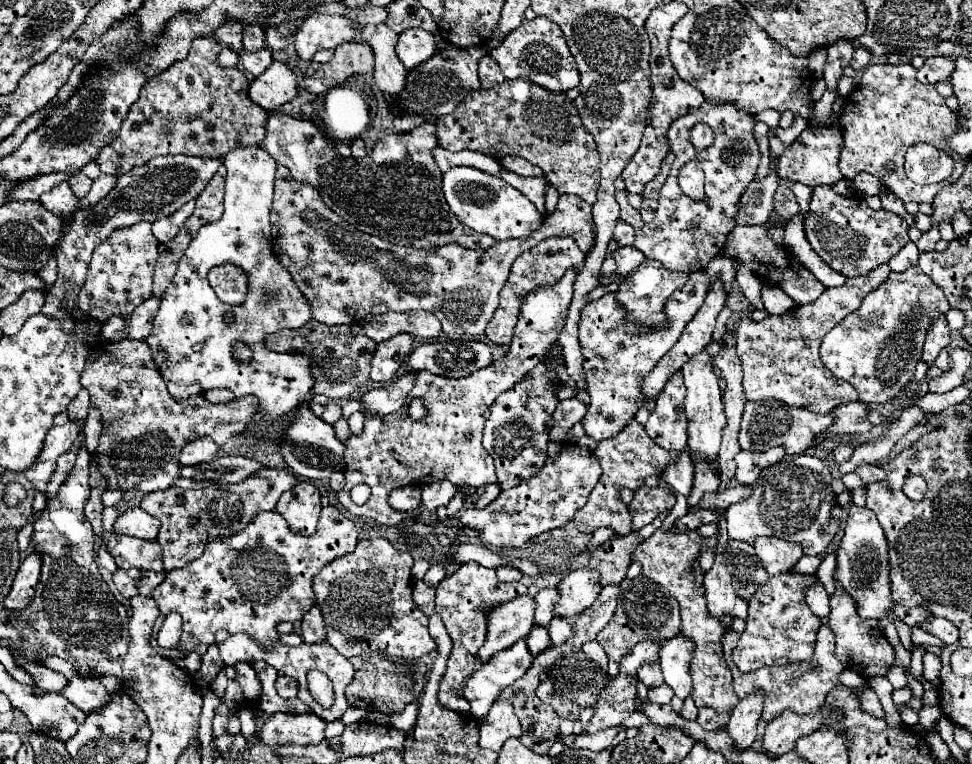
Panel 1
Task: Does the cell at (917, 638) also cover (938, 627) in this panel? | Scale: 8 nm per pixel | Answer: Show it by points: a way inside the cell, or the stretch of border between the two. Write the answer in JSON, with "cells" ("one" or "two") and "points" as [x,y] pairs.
{"cells":"two","points":[[922,628],[923,630],[925,630],[925,632],[929,632],[929,634],[932,634],[933,636],[940,638],[946,645]]}

